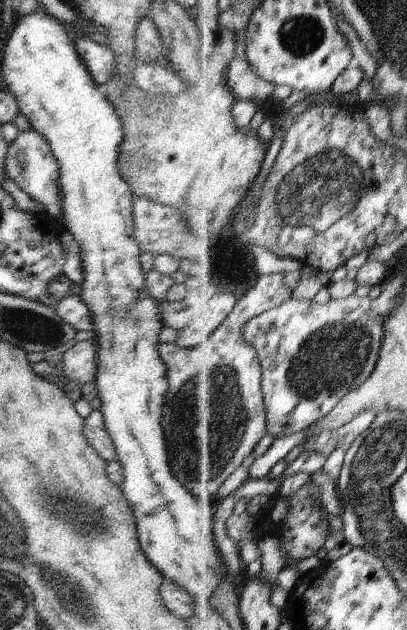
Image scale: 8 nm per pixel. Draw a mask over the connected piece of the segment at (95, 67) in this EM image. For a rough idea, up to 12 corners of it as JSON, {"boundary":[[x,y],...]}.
{"boundary":[[83,36],[77,52],[95,84],[115,69],[111,47]]}

